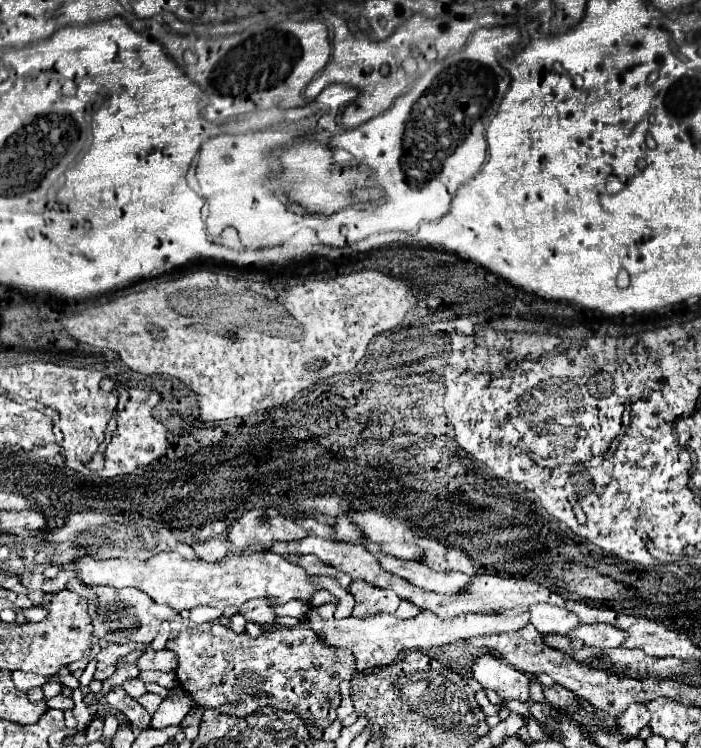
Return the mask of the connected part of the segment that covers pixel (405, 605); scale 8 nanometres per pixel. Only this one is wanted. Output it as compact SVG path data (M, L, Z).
M405 600L399 604L399 608L397 608L397 612L395 612L395 616L401 618L401 620L415 618L417 614L419 614L419 608L415 608L411 602L405 602Z

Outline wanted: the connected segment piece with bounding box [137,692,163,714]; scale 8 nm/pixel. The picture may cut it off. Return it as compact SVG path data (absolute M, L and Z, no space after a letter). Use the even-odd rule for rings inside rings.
M147 692L147 694L143 694L139 700L137 700L149 714L155 714L155 710L159 708L159 704L163 702L163 698L161 696L157 696L157 694L151 694L151 692Z

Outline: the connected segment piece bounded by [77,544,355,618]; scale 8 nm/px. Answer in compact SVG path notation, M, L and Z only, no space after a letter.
M253 544L241 552L231 552L223 558L223 562L203 562L203 560L185 560L177 558L175 552L157 554L145 562L137 558L109 558L109 560L79 560L77 562L79 576L87 586L111 586L125 588L133 586L149 594L157 604L167 604L177 612L191 610L199 604L209 604L215 608L241 606L251 598L271 598L273 604L285 604L289 600L299 600L311 604L311 598L317 590L327 590L337 598L337 618L347 618L353 612L355 598L349 590L345 590L337 580L331 578L311 578L297 564L287 562L283 556L259 548Z

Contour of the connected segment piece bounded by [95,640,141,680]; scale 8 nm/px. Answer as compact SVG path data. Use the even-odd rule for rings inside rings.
M99 640L99 652L95 656L97 660L97 672L95 672L95 680L107 680L113 672L115 672L115 664L121 656L129 654L131 650L141 648L141 644L137 642L127 642L127 644L111 644L105 640Z

